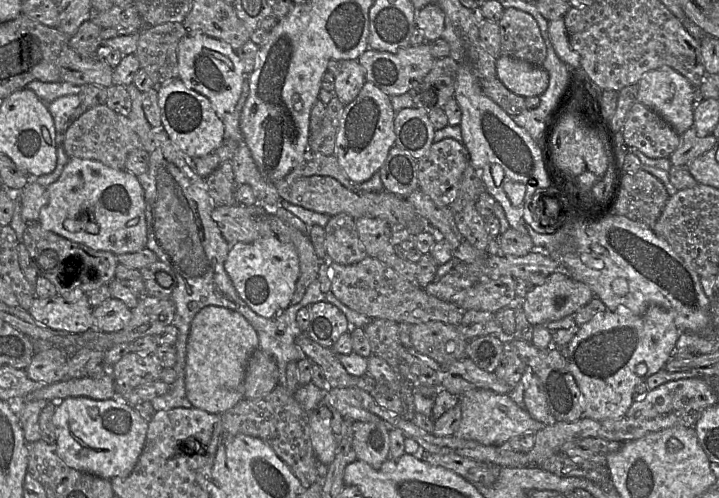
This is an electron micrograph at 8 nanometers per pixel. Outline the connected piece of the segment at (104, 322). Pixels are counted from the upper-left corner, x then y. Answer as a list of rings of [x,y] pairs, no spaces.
[[[109,298],[93,308],[94,328],[102,332],[119,332],[132,317],[132,310],[122,301]]]

